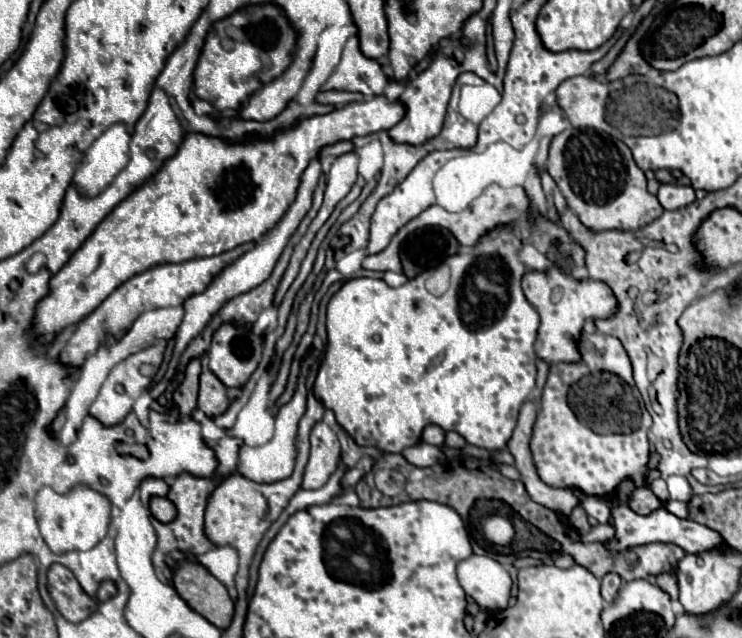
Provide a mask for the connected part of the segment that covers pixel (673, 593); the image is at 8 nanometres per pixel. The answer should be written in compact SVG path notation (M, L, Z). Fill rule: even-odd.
M674 572L658 575L656 577L656 584L660 586L662 590L668 592L673 601L678 600L679 587L677 582L677 576Z

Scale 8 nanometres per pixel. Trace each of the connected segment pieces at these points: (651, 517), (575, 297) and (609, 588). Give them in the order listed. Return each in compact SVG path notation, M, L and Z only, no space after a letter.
M614 506L612 524L616 528L616 536L606 542L610 550L624 550L630 546L640 546L640 544L650 544L650 542L670 542L670 544L680 546L688 554L702 554L702 552L710 552L724 546L724 538L716 530L702 526L698 522L692 522L692 520L680 520L674 514L666 512L666 508L654 510L648 516L638 516L628 506Z
M552 262L554 266L548 270L528 270L522 278L522 290L526 300L536 308L540 314L540 328L538 328L538 338L536 338L536 356L548 364L556 362L580 362L580 350L578 350L578 340L582 334L582 328L588 320L606 320L612 318L618 312L618 302L614 292L600 280L580 280L574 278L572 272L560 264Z
M606 574L606 576L602 578L602 598L604 598L606 602L614 602L616 596L618 596L620 584L622 584L622 580L620 580L618 574Z

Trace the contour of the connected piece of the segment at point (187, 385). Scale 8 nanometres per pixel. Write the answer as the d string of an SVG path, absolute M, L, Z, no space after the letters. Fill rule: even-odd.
M200 358L190 360L190 364L188 364L188 368L186 368L186 378L184 378L184 382L180 384L180 388L174 392L174 402L178 404L182 416L188 416L188 414L196 408L200 372L202 372L202 360L200 360Z

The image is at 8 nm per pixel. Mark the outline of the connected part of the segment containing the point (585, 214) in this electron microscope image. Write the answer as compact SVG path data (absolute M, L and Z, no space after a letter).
M568 128L560 132L550 142L546 170L556 180L560 192L566 198L568 208L574 210L584 222L584 226L588 226L590 230L614 230L614 228L616 230L638 230L644 224L650 224L652 220L656 220L664 212L658 198L648 192L646 176L634 162L630 148L622 140L616 140L606 132L596 132L594 128Z

